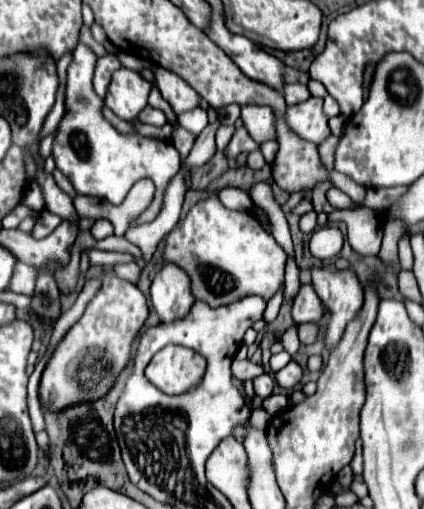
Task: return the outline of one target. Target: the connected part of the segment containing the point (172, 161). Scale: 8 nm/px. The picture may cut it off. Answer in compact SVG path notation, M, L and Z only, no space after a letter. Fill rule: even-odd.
M79 43L73 51L73 61L67 69L67 87L65 87L65 115L55 129L53 141L53 159L57 169L69 177L79 195L89 195L105 199L113 205L121 205L129 189L139 179L151 179L155 183L153 203L131 223L143 225L151 223L163 201L163 191L171 177L181 169L181 155L171 141L143 137L143 135L121 135L117 129L103 117L103 99L93 89L93 71L97 55L85 43ZM77 97L83 97L85 103L79 103Z

